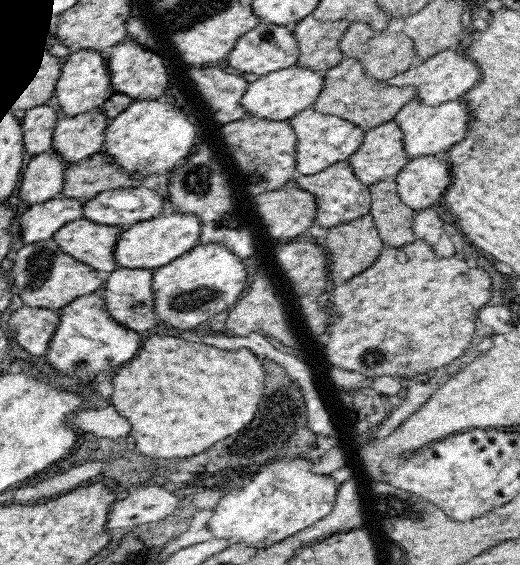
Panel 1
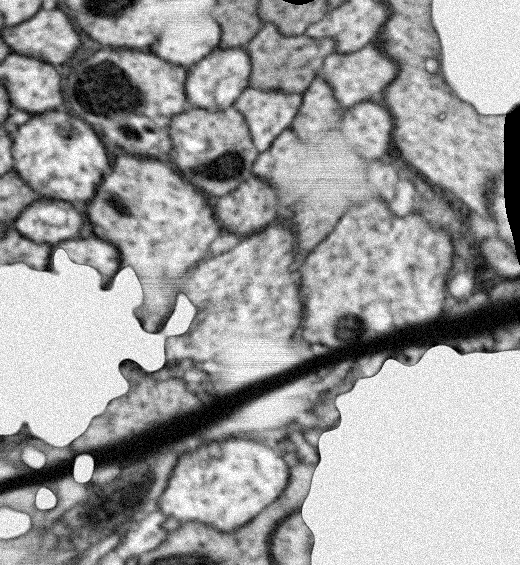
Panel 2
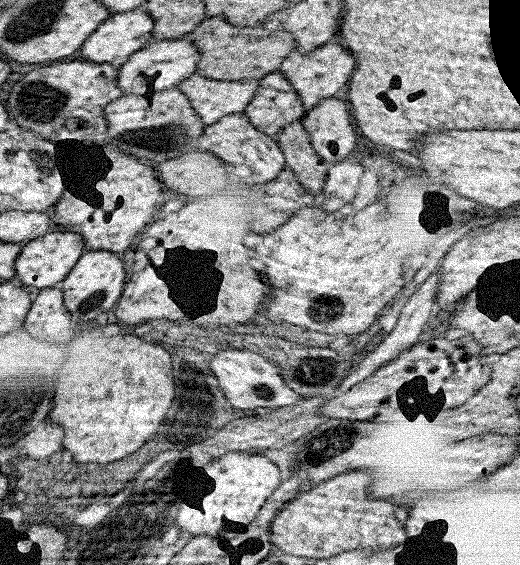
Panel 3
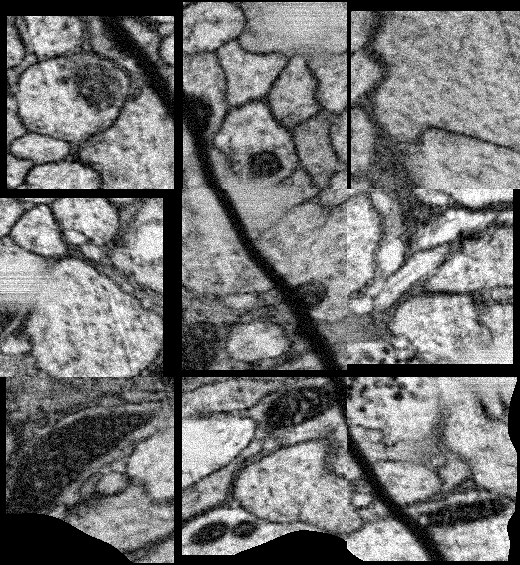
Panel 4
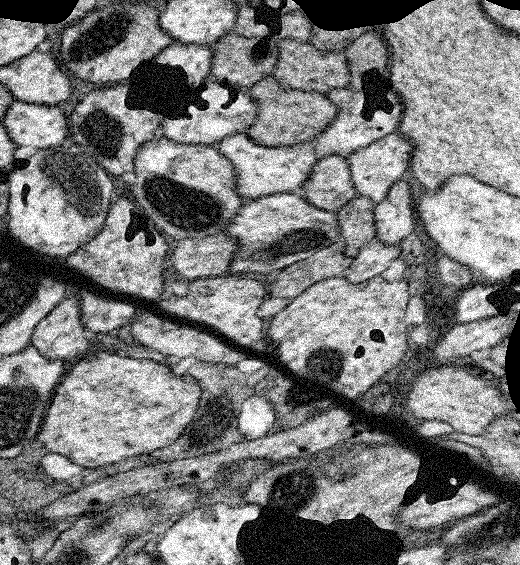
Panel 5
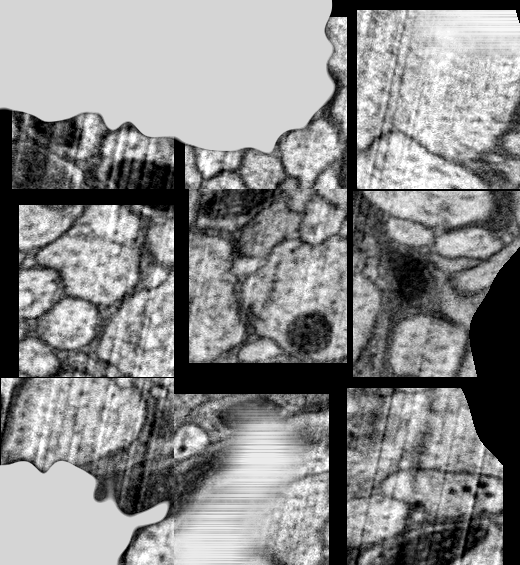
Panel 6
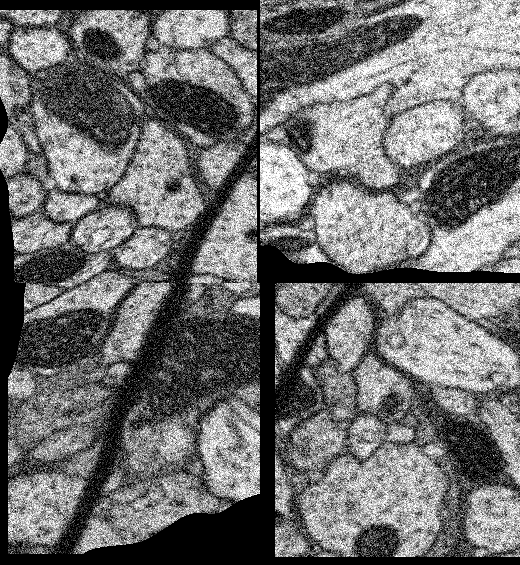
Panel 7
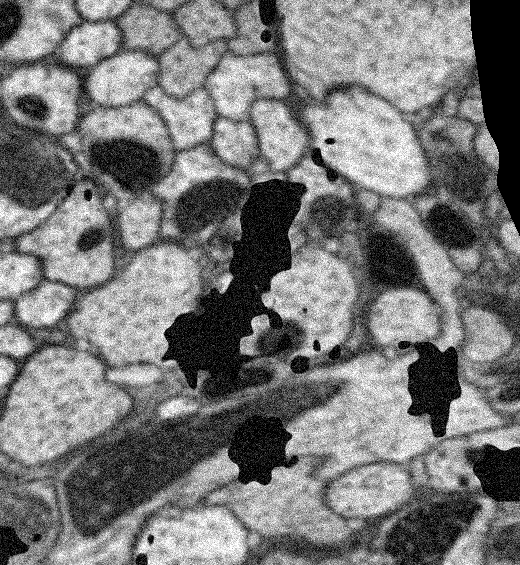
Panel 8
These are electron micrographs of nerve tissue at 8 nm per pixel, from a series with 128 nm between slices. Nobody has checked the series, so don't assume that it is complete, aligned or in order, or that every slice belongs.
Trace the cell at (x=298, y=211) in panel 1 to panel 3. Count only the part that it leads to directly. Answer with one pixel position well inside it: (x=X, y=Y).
(x=195, y=174)

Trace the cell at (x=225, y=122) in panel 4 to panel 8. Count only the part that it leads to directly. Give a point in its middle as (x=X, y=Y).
(x=195, y=196)

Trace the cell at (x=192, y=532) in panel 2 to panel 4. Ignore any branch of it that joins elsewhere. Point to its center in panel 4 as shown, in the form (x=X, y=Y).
(x=112, y=525)

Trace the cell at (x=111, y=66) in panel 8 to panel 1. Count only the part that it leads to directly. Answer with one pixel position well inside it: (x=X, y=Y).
(x=278, y=96)

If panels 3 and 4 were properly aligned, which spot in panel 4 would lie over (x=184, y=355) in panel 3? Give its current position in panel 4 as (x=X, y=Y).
(x=205, y=313)

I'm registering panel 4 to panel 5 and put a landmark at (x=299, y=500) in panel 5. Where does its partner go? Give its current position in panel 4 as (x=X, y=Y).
(x=285, y=417)

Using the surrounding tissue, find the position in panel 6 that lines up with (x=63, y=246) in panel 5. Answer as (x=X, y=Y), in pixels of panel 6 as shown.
(x=42, y=233)

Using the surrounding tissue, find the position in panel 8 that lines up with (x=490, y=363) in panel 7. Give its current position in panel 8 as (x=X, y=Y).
(x=423, y=172)

